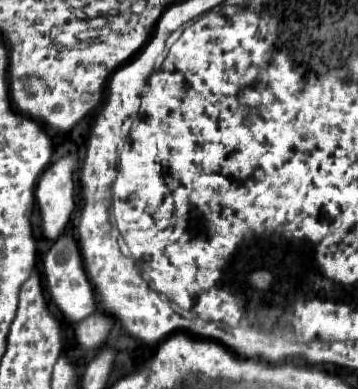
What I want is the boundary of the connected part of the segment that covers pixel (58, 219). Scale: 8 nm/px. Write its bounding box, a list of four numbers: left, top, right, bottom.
[37,157,75,241]

